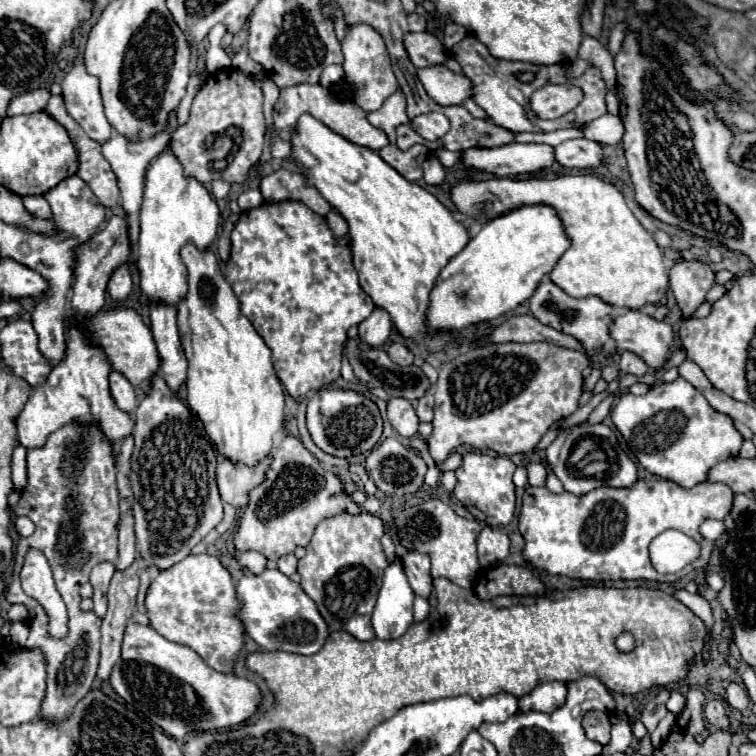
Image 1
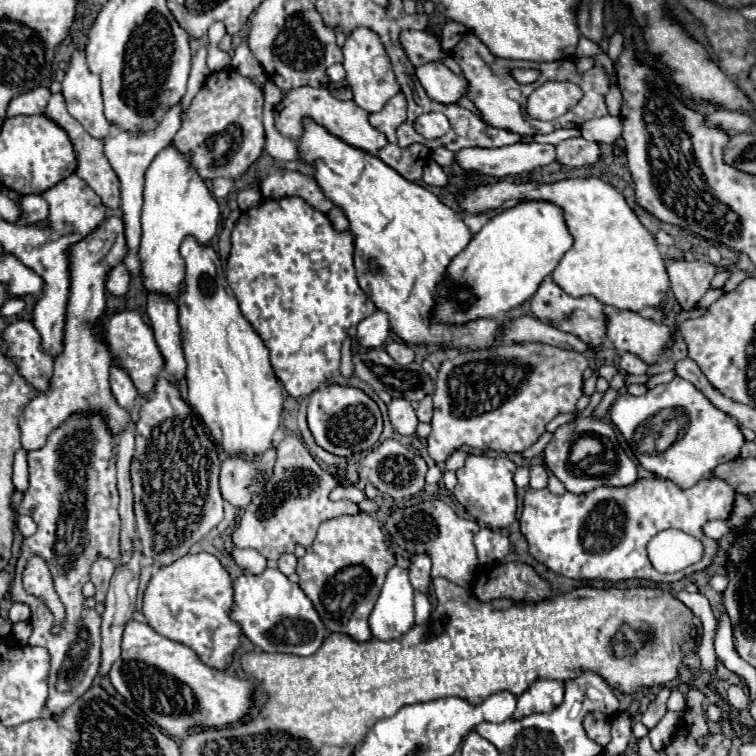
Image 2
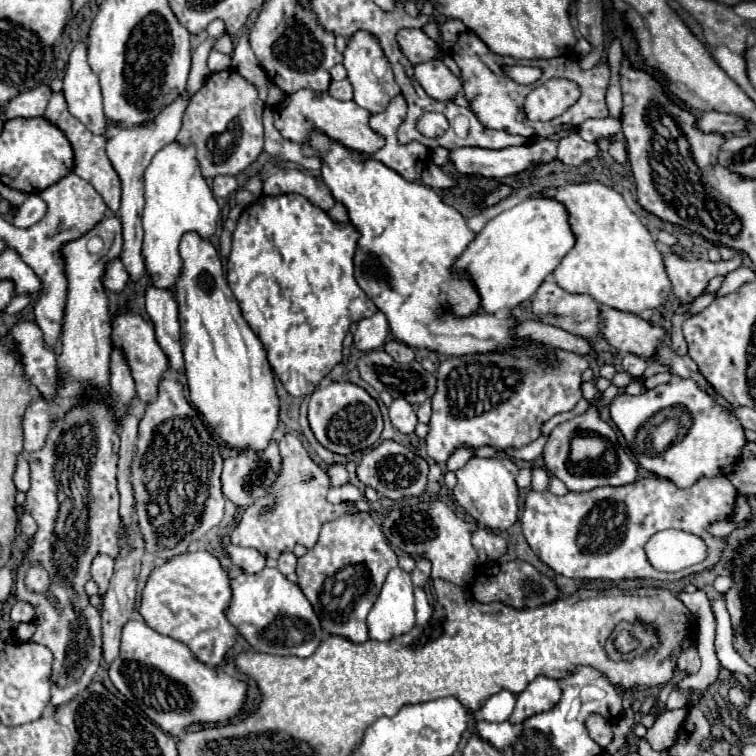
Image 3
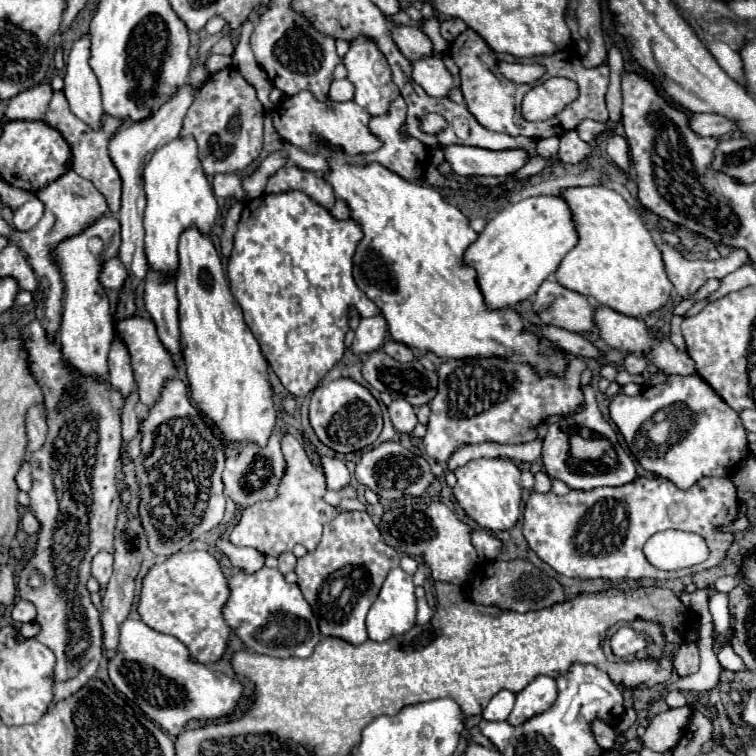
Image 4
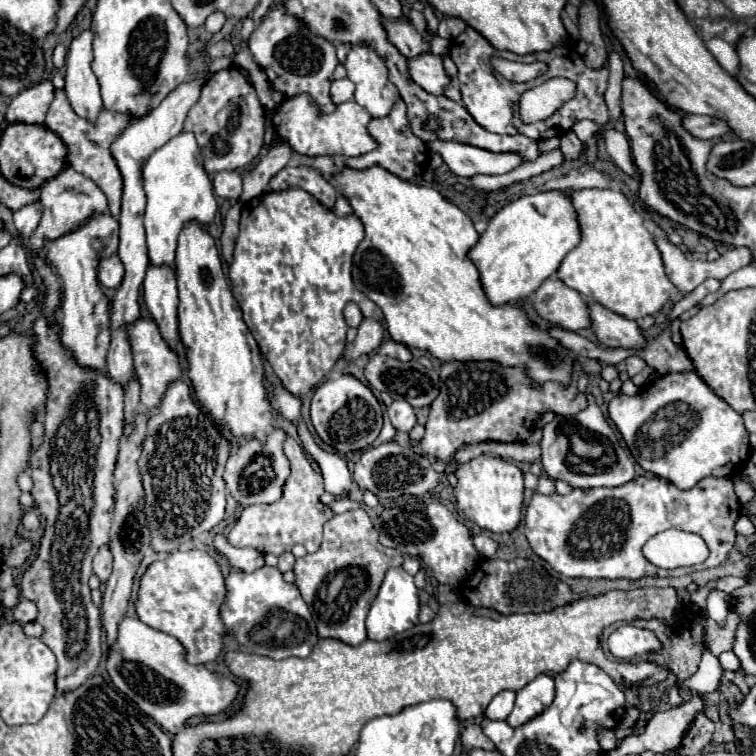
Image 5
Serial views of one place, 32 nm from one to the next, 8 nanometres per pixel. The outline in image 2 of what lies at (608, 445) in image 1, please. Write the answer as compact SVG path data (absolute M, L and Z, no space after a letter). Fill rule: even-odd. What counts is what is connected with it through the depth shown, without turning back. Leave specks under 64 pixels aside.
M582 418L582 420L576 420L576 422L570 422L570 424L564 424L560 426L556 432L554 432L554 440L546 446L544 450L544 460L546 460L546 466L548 470L552 470L552 474L566 486L568 492L572 494L586 494L598 486L630 486L638 480L636 476L636 464L628 458L628 454L622 450L622 446L618 444L618 438L616 438L616 432L610 424L604 424L600 420L592 420L590 418ZM582 436L594 436L594 438L600 438L602 440L602 446L604 450L596 456L590 456L590 458L584 458L582 462L578 464L570 464L568 462L568 456L570 456L570 450L572 450L572 444L576 438L582 438Z

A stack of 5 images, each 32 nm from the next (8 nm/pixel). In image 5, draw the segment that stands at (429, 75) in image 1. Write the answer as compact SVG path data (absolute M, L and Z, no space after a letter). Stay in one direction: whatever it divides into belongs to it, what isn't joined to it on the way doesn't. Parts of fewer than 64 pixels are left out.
M420 54L418 58L412 58L408 62L408 68L412 80L434 96L442 96L452 82L442 66L442 58L434 54Z

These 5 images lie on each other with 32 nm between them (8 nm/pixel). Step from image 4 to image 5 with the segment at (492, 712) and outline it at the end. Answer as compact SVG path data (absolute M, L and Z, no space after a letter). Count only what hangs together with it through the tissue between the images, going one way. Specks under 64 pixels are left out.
M502 690L500 694L496 694L492 698L488 708L484 710L484 716L490 718L490 720L506 720L508 714L512 712L512 708L514 708L514 698L516 698L516 692Z

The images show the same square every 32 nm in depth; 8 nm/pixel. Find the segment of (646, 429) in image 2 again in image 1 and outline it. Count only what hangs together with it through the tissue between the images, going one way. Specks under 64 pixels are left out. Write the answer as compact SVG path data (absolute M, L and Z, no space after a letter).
M684 378L654 386L644 396L622 394L612 408L612 422L648 472L684 488L704 482L708 470L716 462L736 456L744 440L734 428L732 418L716 412Z

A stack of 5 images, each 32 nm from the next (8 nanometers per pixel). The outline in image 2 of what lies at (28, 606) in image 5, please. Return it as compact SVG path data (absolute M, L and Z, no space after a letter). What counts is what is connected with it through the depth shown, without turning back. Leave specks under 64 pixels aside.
M12 604L8 616L12 622L26 622L30 618L30 608L26 604Z

